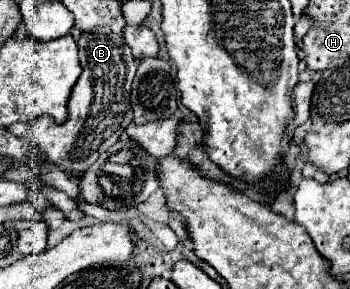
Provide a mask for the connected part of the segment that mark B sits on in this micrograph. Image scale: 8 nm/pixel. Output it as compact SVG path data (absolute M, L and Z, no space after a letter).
M109 29L81 33L77 45L83 73L69 97L69 119L63 125L51 125L49 117L41 117L41 121L35 121L35 127L39 129L37 147L45 159L63 171L69 171L73 179L81 181L85 169L89 169L89 165L95 163L95 159L123 135L125 127L133 119L129 95L137 71L137 61L133 59L131 49L125 47L123 37L113 35Z

